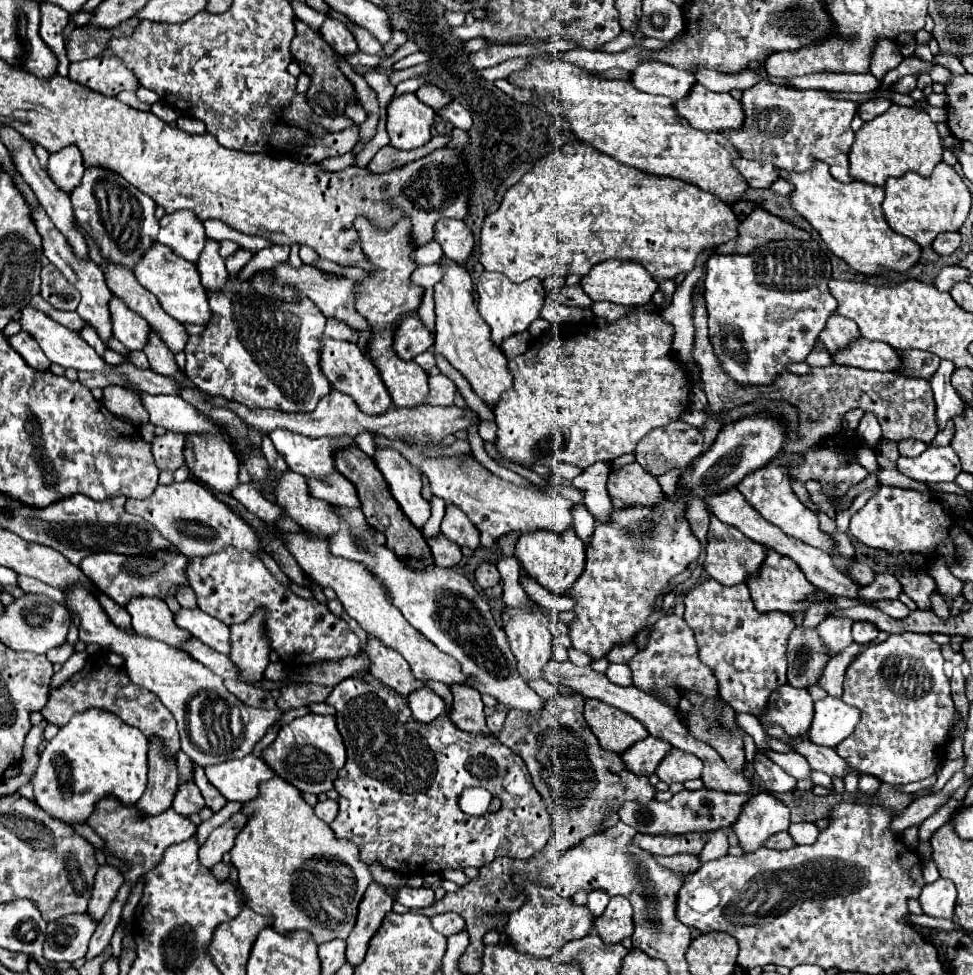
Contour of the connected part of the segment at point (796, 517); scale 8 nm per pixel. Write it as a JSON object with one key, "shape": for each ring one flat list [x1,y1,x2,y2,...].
{"shape":[[770,461,766,467,754,471,752,475,746,475,746,477,736,485,736,489,746,497,746,501,748,501,768,523,780,527,786,535,792,535,792,537,796,537,796,539,800,539,800,541,804,541,804,543,808,543,808,545,812,545,812,547,820,547,820,549,832,553,834,563,836,563,838,567,842,567,842,571,852,563,852,559,842,559,842,557,834,551,832,537,826,535,826,533,822,533,822,531,818,529,818,517,816,517,808,507,804,507,804,505,798,501,798,497,796,497,794,491,792,491,792,485,790,485,790,479,788,479,788,475,786,475,786,469,784,469,782,465]]}

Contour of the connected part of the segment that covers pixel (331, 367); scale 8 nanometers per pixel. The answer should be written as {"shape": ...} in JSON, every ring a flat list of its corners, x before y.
{"shape":[[324,339,320,367,326,375,326,379,330,381,330,385,340,393,350,395,354,399,354,403,358,405,358,409,364,411,366,415,382,415,384,411,388,411,392,407,392,399,378,375,376,367,372,367,372,363,368,363,368,359,364,357,364,353,360,351,360,347,356,343]]}

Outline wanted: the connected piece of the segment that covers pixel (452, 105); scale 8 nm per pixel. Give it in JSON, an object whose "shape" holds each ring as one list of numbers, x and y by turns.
{"shape":[[450,101,446,107,442,107,442,109,438,111,438,115,440,115,442,119,450,121,450,123,452,123,454,127,458,127,458,129,468,131,468,129,472,127,472,117,470,117,468,111,464,111,464,107,460,107,460,103,456,103,456,101]]}

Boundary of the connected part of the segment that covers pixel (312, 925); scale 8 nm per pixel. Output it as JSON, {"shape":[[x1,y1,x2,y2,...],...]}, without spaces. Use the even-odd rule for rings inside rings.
{"shape":[[278,775,272,781,260,785,260,795,246,803,248,811,256,815,248,817,246,827,236,837,236,843,230,851,232,865,240,873,240,889,244,891,246,905,260,915,274,917,274,929,282,935,292,931,308,931,312,939,320,945,330,939,346,939,356,923,358,905,368,889,374,883,374,877,366,863,358,859,356,845,344,839,336,839,332,829,314,815,314,809,300,797,300,791,290,783,284,783]]}

